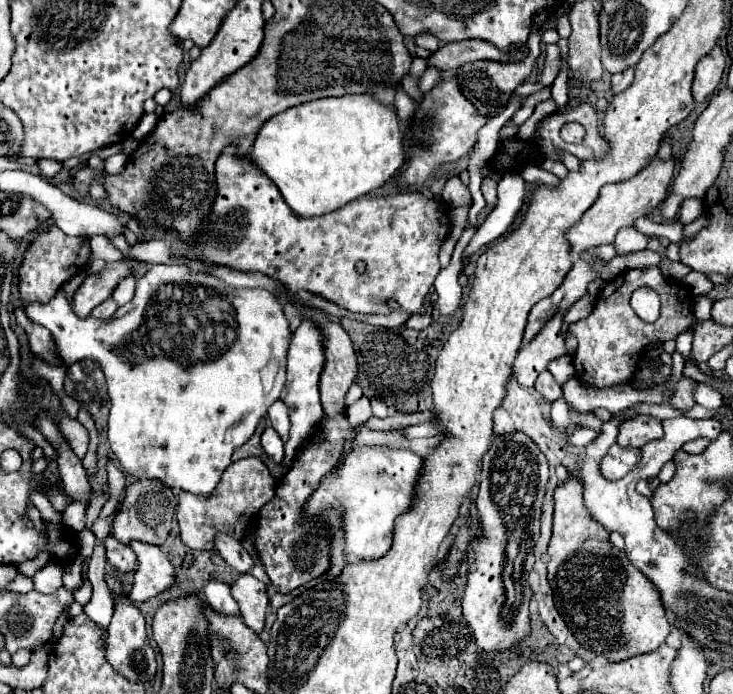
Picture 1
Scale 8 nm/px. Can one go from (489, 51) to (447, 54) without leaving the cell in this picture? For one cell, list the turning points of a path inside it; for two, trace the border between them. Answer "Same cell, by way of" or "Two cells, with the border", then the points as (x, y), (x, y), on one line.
Same cell, by way of (480, 53)

